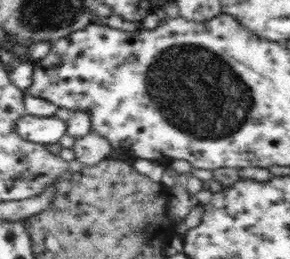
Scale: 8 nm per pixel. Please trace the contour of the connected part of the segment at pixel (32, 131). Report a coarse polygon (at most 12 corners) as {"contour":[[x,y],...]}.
{"contour":[[27,113],[16,121],[20,136],[42,146],[66,135],[56,116]]}

